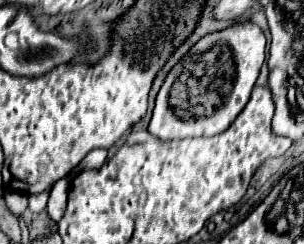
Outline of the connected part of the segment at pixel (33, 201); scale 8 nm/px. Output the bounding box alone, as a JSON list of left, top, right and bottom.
[29,187,51,213]

